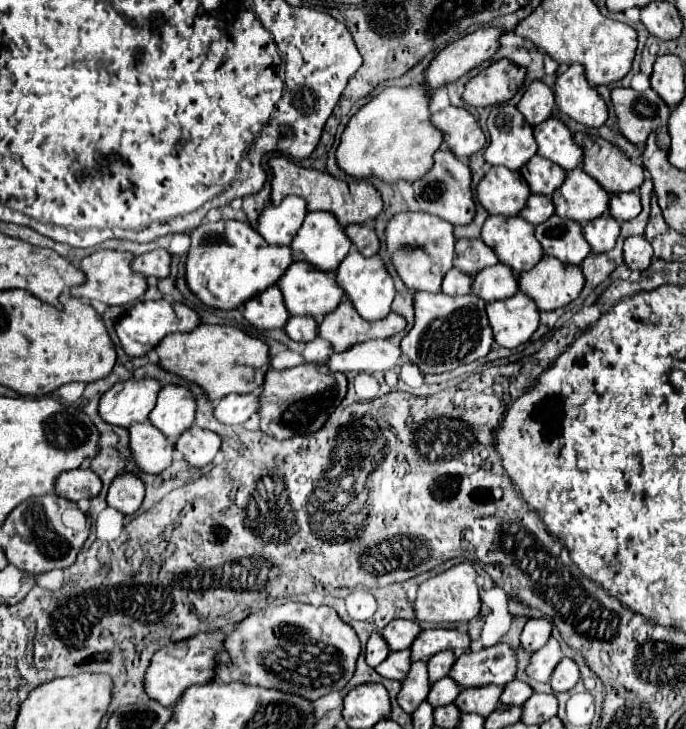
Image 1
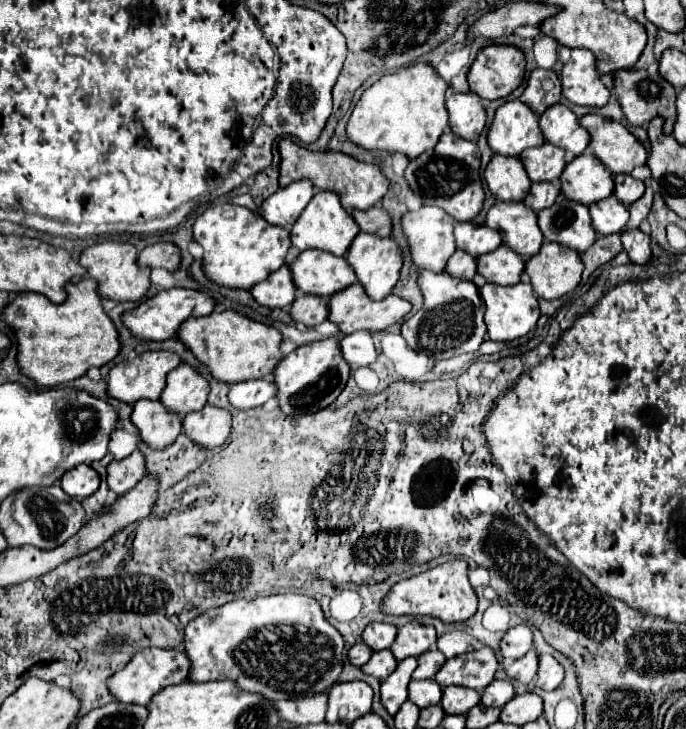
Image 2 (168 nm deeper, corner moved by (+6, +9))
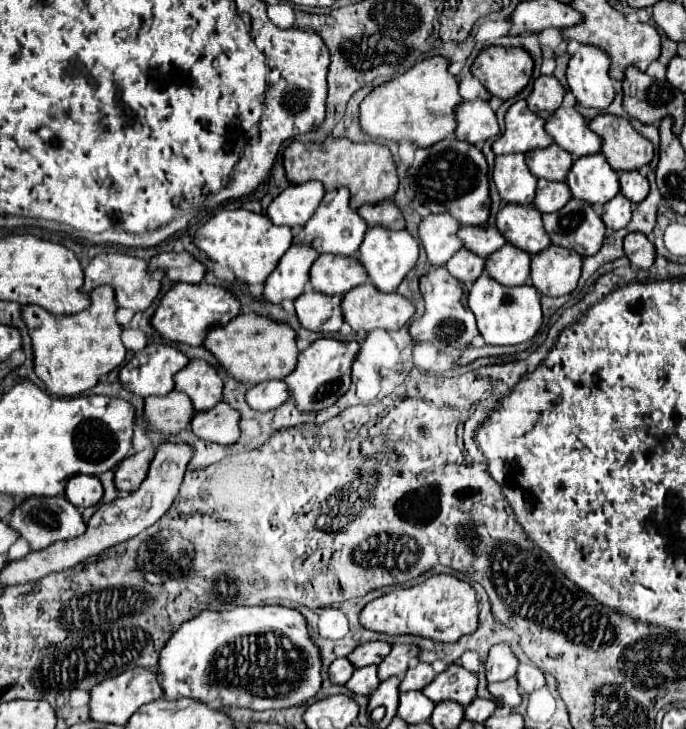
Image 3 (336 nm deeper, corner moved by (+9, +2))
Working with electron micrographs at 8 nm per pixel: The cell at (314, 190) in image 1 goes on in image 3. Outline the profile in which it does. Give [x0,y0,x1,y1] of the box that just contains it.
[283,139,399,209]

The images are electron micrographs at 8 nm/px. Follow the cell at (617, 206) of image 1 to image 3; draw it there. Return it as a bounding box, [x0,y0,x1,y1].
[619,171,649,203]

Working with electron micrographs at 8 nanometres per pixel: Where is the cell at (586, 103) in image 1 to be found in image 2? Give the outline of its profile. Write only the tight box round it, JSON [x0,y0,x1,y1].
[560,48,610,106]

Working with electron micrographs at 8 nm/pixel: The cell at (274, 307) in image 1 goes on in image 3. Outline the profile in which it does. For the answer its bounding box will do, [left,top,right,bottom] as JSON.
[263,247,317,303]

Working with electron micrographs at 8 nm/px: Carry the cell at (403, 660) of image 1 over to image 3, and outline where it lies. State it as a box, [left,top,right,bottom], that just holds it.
[345,665,379,695]

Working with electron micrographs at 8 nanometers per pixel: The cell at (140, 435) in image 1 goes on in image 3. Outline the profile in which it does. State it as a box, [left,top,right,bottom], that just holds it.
[143,391,193,437]

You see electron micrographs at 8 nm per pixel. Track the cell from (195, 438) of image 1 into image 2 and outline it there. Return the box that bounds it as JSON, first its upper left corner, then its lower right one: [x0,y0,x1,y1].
[184,406,232,448]

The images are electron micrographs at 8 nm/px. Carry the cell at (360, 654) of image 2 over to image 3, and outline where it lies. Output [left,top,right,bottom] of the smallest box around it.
[329,657,355,683]

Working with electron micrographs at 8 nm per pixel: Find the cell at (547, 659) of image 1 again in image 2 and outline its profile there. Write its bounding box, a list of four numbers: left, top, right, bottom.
[504,650,538,684]

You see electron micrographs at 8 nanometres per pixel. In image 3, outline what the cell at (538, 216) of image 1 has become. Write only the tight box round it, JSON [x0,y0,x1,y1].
[533,179,571,213]

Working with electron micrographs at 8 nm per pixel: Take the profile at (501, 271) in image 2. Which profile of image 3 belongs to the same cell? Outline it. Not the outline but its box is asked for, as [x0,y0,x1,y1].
[485,243,529,287]

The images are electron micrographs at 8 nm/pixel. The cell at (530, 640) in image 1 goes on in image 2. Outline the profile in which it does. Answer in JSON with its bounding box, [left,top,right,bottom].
[500,624,532,660]

